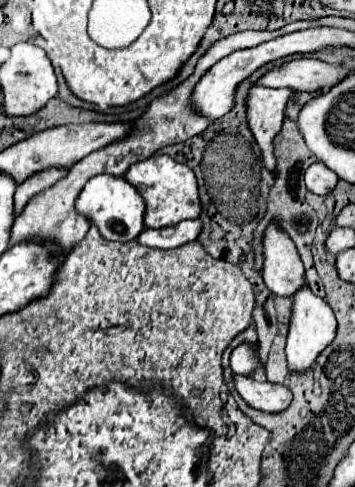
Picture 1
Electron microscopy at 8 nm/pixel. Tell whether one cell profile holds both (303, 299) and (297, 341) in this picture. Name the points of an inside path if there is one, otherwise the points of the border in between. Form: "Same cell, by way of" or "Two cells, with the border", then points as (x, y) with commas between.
Same cell, by way of (300, 321)

